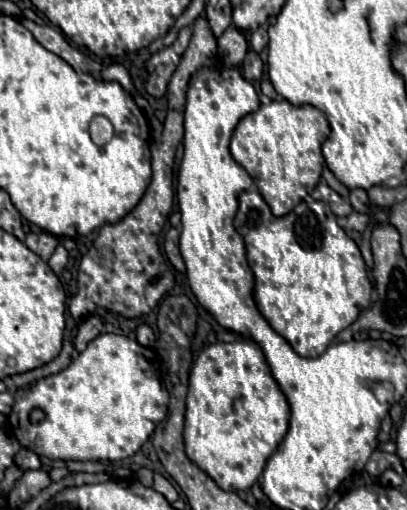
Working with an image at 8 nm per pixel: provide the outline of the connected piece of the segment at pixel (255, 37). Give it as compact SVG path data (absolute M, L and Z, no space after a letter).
M264 30L252 32L252 36L250 36L250 46L252 46L256 52L262 52L262 48L266 46L267 42L267 32L264 32Z

